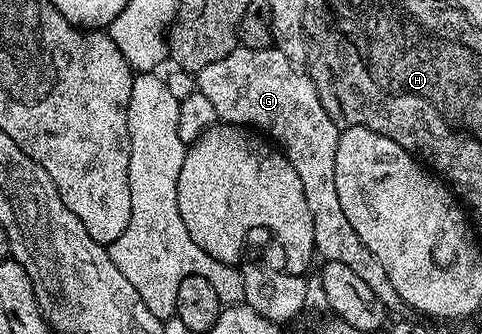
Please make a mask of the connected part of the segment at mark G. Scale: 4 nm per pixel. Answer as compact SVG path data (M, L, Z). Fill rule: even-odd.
M239 46L233 52L229 52L229 56L225 56L221 60L213 60L213 64L205 64L205 68L198 70L197 88L213 104L213 109L217 112L220 123L254 128L260 135L266 136L270 139L270 141L278 147L281 153L287 157L289 164L293 164L293 172L297 172L297 176L301 176L301 189L305 192L305 201L309 204L309 213L313 219L313 240L315 241L316 255L318 255L324 263L337 261L338 263L345 264L351 271L354 271L354 274L358 275L358 279L360 279L362 283L366 283L367 287L370 287L370 291L377 296L381 304L385 306L388 311L393 312L393 310L397 308L400 309L401 303L399 297L393 288L393 284L389 280L389 276L385 272L385 268L381 268L381 260L377 260L373 256L373 252L369 252L369 248L365 248L365 244L361 244L361 236L357 236L357 232L353 232L353 224L349 224L345 212L341 209L341 200L337 197L337 176L335 175L335 153L337 152L337 140L341 133L341 126L340 123L335 121L332 114L325 112L325 108L317 96L317 88L313 85L311 79L307 77L306 73L304 73L300 67L293 65L289 60L289 56L285 56L285 52L281 52L274 48L268 48L266 50L250 50L244 46Z

